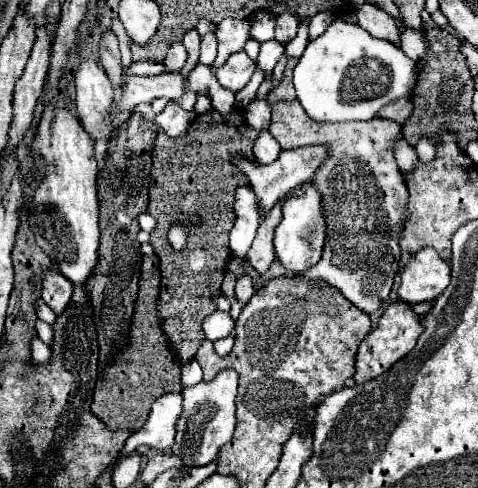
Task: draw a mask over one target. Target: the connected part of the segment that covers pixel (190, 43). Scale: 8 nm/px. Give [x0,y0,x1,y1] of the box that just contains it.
[180,29,201,77]

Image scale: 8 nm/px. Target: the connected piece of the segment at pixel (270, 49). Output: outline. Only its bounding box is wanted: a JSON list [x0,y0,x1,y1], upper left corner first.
[255,39,285,74]

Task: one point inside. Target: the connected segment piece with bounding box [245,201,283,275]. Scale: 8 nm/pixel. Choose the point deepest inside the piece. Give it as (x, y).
(260, 256)

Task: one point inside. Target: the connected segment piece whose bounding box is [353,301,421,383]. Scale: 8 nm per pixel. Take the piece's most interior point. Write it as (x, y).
(398, 329)

